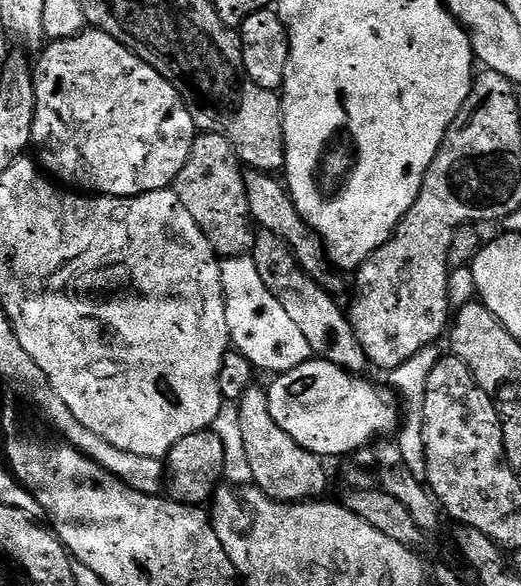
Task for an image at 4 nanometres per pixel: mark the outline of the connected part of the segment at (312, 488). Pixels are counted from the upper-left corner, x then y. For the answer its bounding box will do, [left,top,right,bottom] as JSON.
[237,387,326,501]

